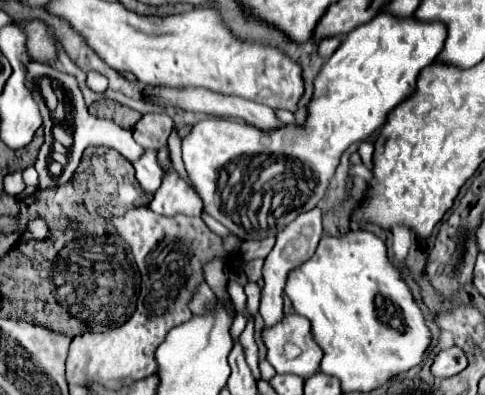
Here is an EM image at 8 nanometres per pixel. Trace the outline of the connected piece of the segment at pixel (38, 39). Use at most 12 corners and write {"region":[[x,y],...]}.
{"region":[[42,21],[20,27],[28,35],[32,59],[50,63],[56,55],[54,35]]}

